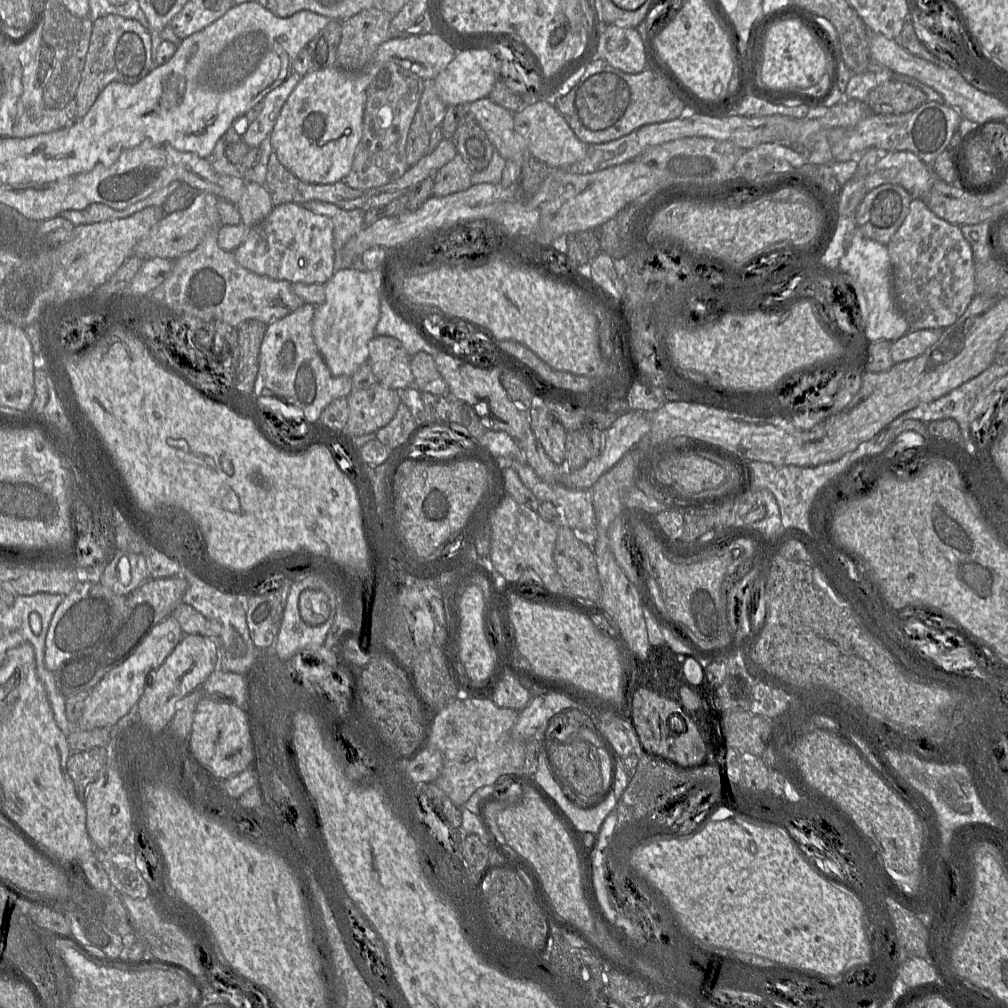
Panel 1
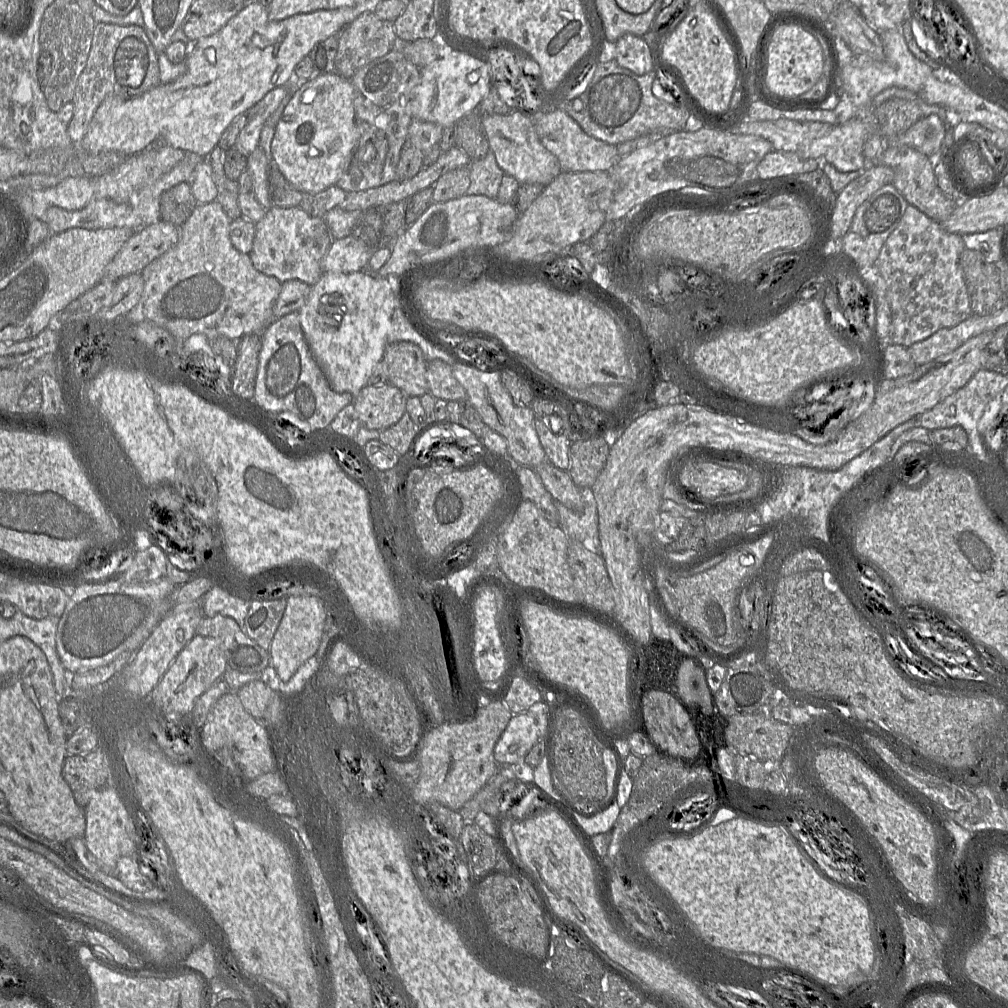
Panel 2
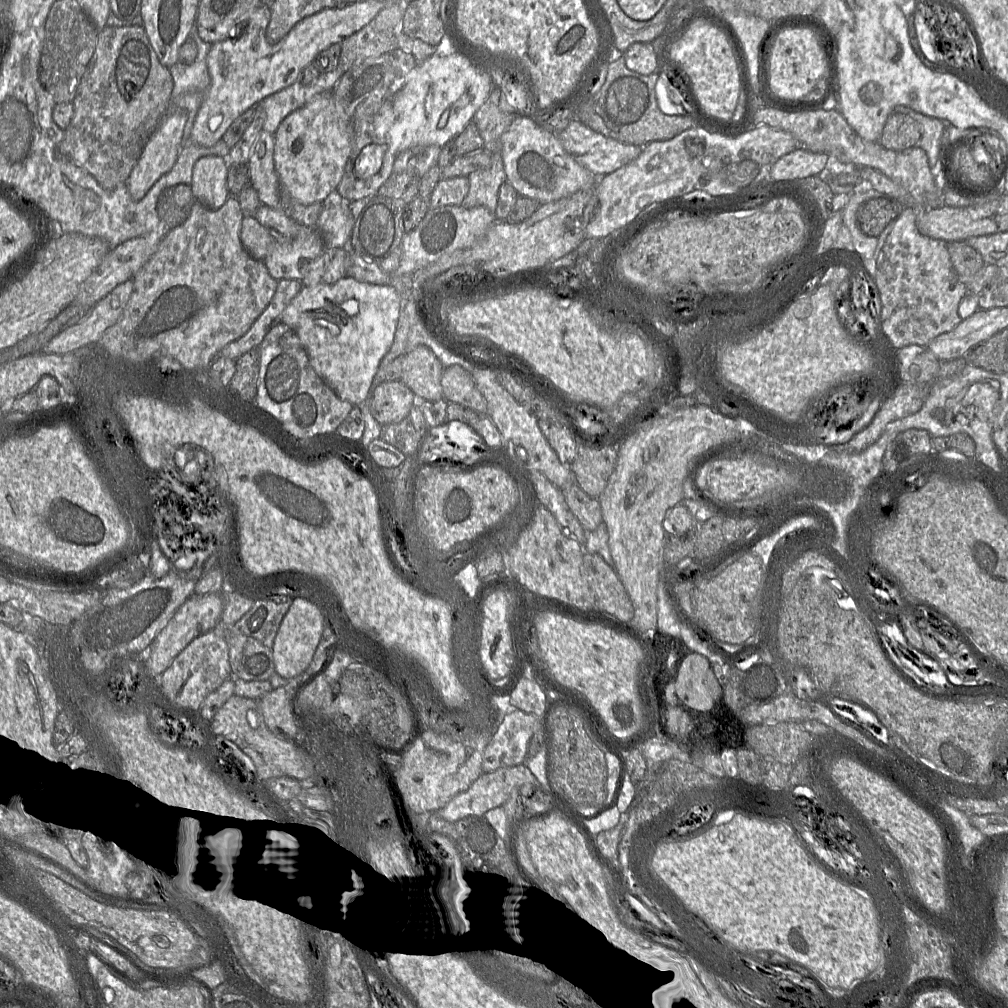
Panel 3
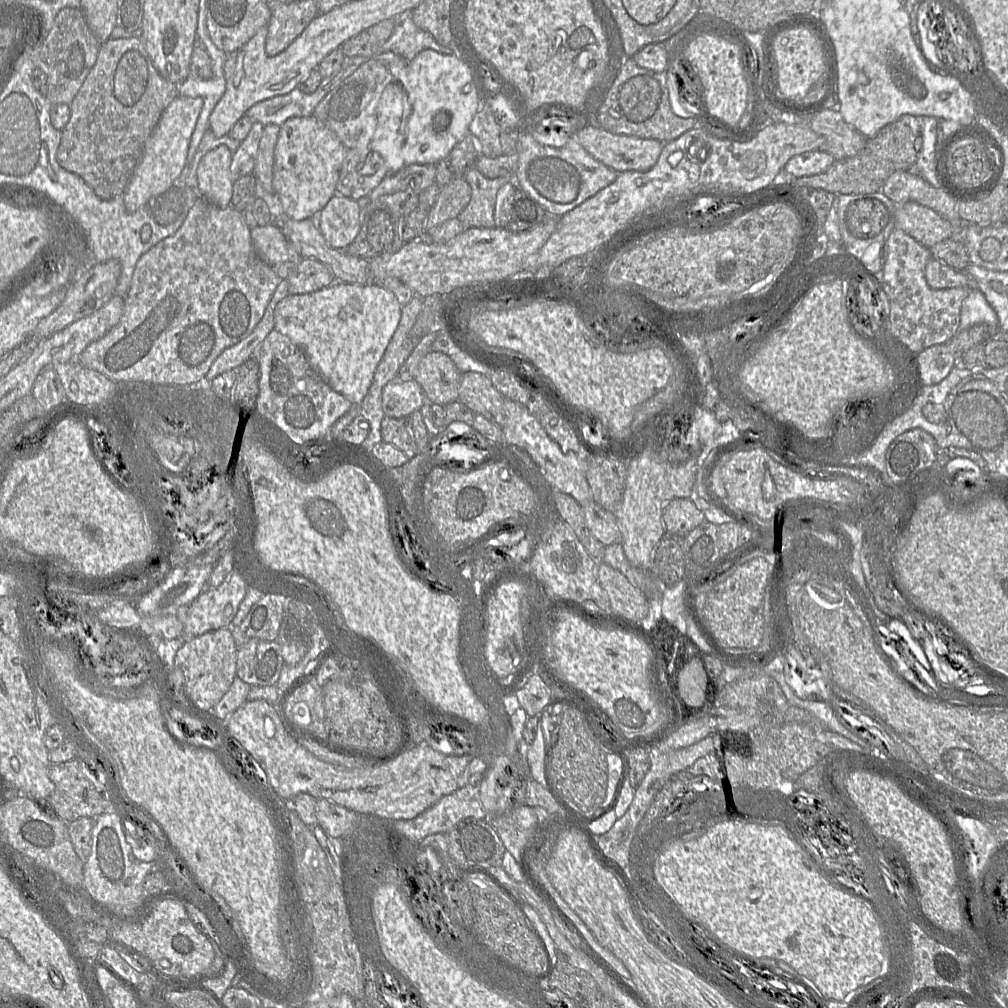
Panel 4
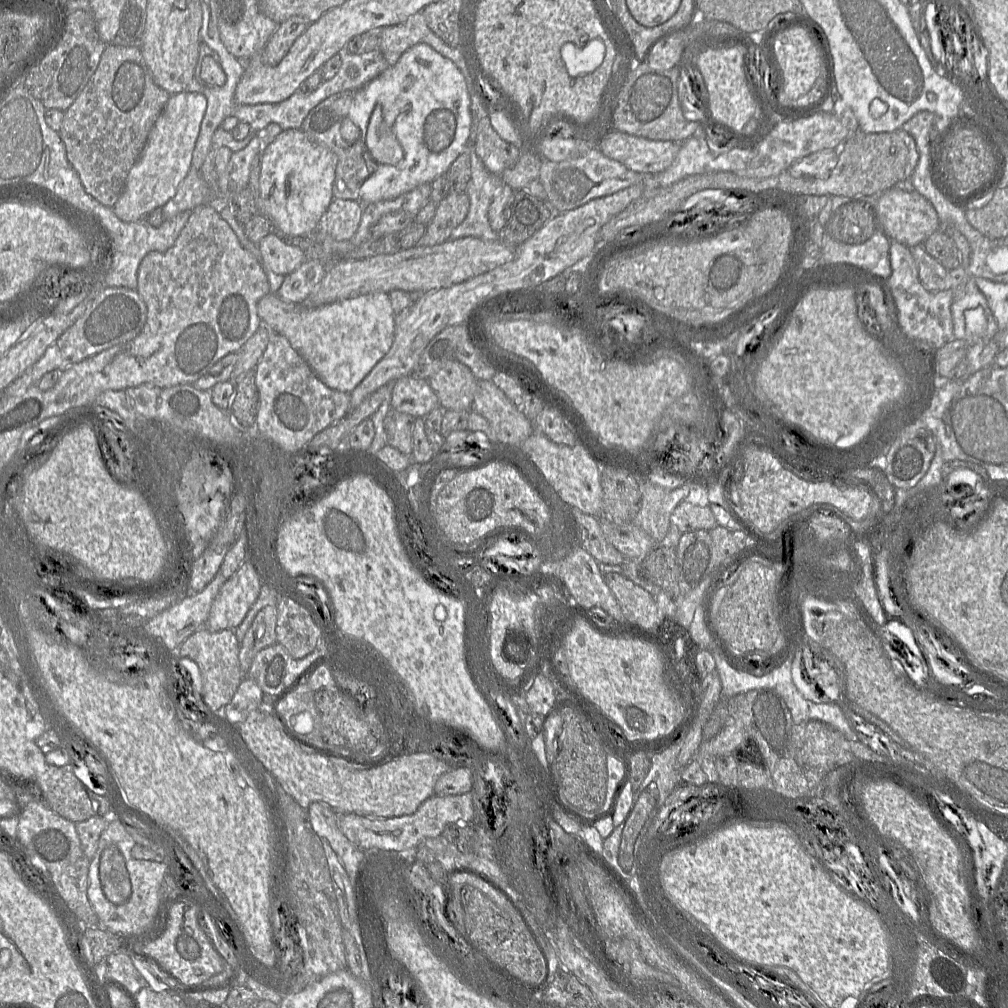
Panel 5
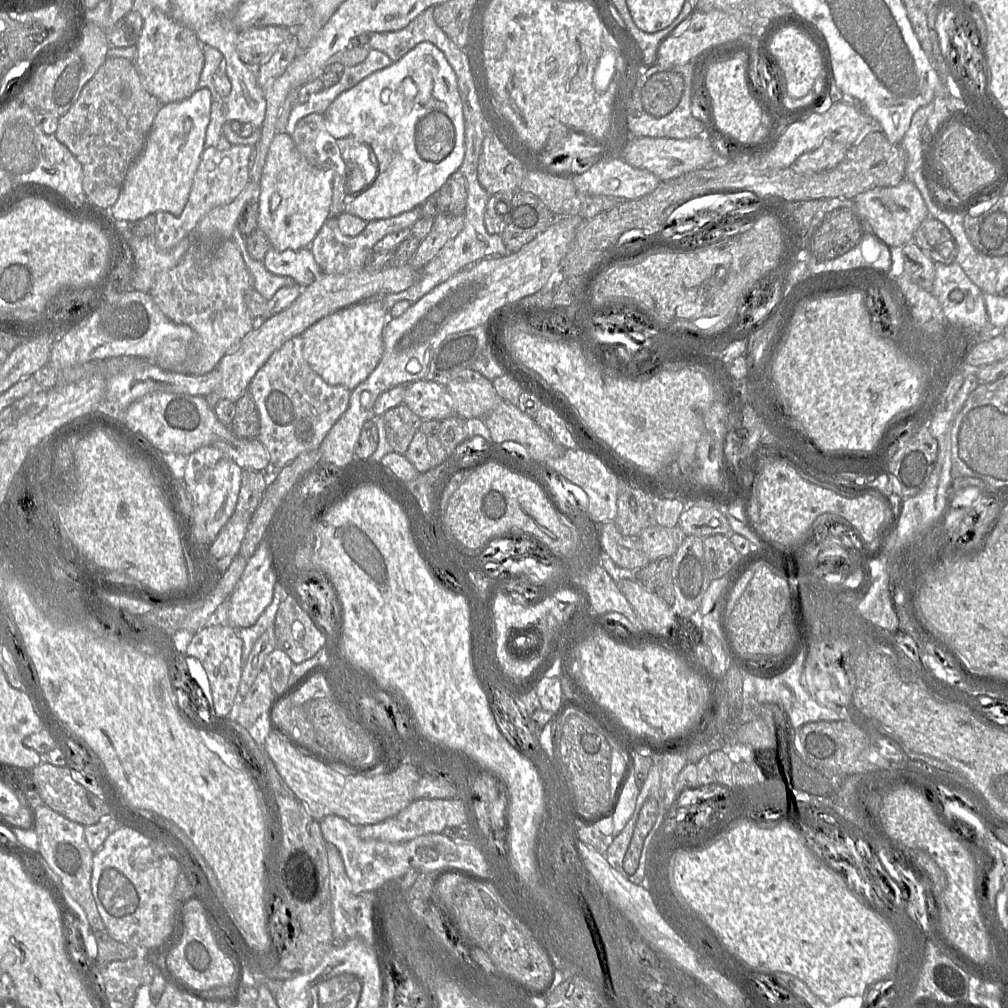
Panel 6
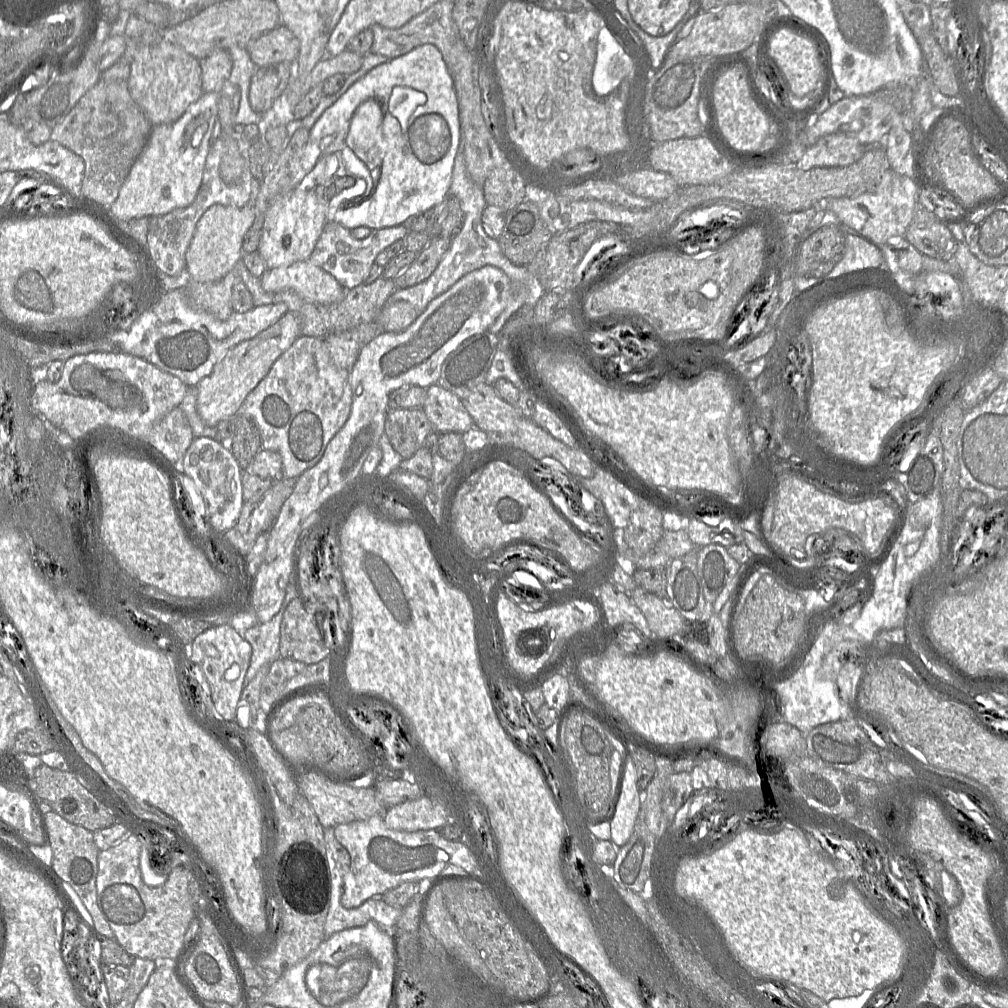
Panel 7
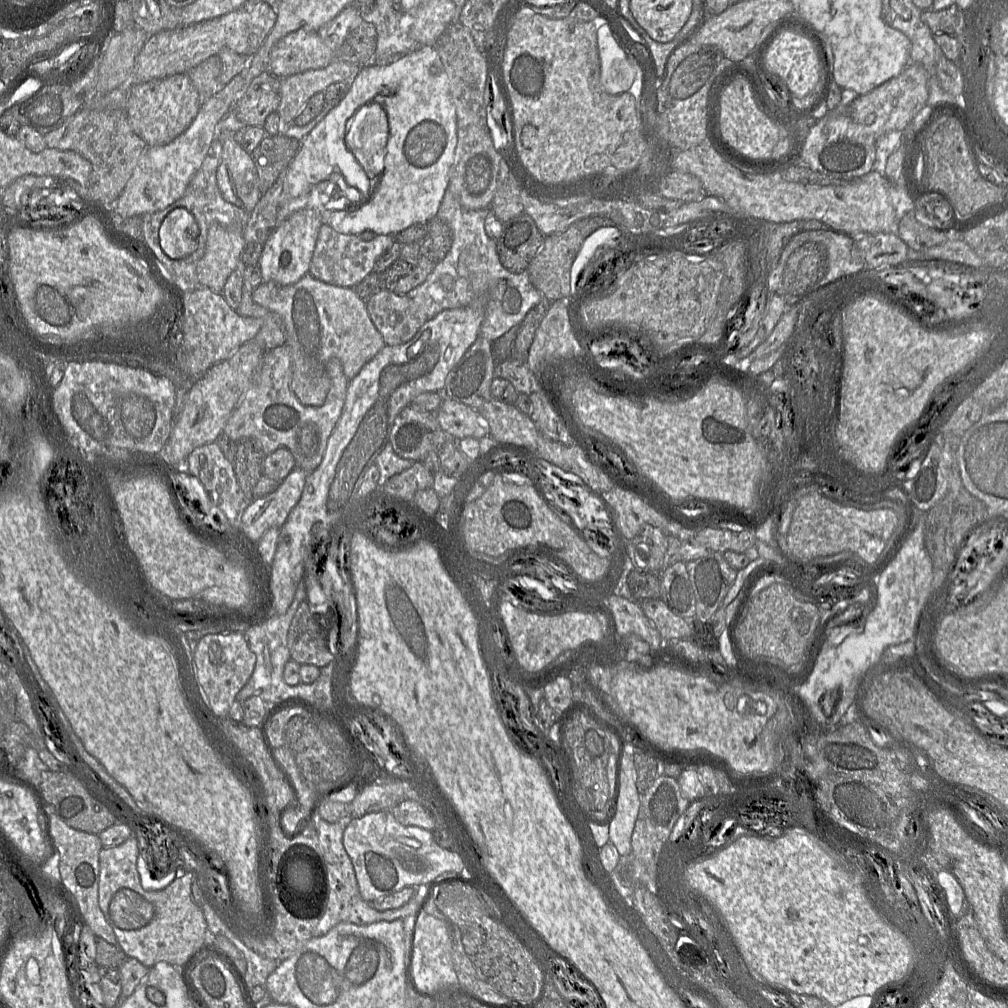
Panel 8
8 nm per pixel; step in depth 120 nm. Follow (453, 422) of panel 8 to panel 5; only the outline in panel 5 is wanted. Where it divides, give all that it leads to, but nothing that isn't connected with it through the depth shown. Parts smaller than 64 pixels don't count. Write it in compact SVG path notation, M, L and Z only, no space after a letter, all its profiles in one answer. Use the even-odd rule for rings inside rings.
M410 375L395 381L391 394L391 408L424 418L440 406L439 399L425 379L414 379Z

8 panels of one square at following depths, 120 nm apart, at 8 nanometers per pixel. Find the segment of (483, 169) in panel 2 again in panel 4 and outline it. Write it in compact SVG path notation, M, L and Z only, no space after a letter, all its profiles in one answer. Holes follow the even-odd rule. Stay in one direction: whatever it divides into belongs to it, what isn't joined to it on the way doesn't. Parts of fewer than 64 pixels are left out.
M474 166L466 170L463 178L471 187L470 201L457 217L464 226L464 230L495 227L494 208L497 192L503 185L513 181L513 179L490 179Z

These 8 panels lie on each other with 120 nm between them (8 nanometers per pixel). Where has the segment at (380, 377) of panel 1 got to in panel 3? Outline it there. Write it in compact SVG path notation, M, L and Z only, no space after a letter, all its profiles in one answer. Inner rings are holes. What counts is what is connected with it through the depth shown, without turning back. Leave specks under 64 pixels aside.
M420 345L405 355L400 381L418 400L435 402L443 399L441 386L443 369L442 363L431 349Z

